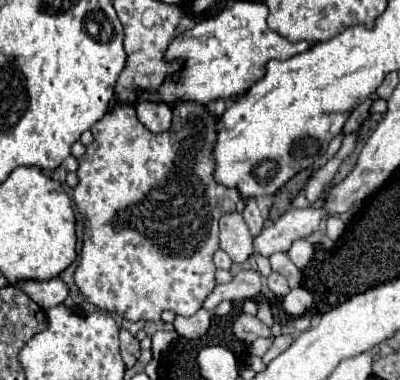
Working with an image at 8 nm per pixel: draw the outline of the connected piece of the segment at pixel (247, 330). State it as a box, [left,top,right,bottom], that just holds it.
[234,313,272,343]

